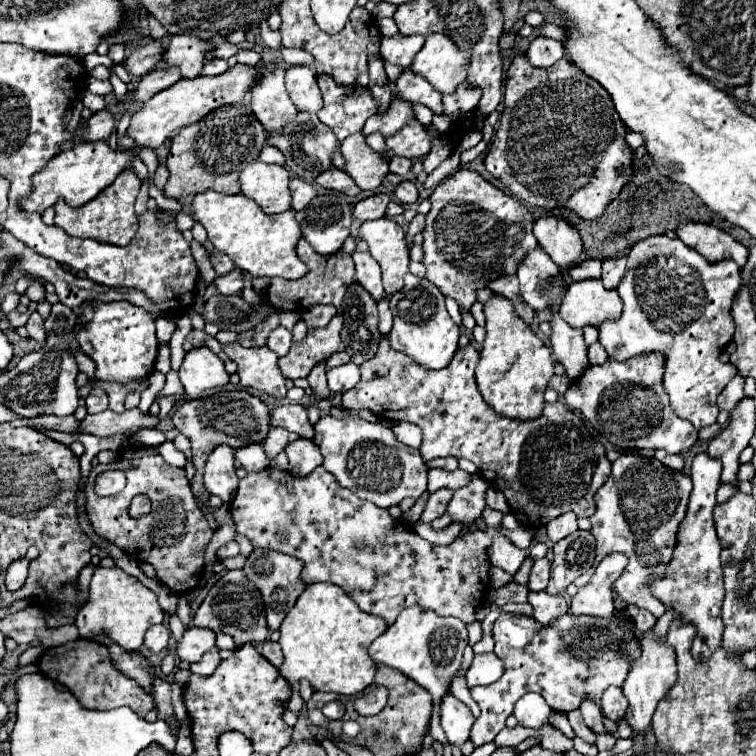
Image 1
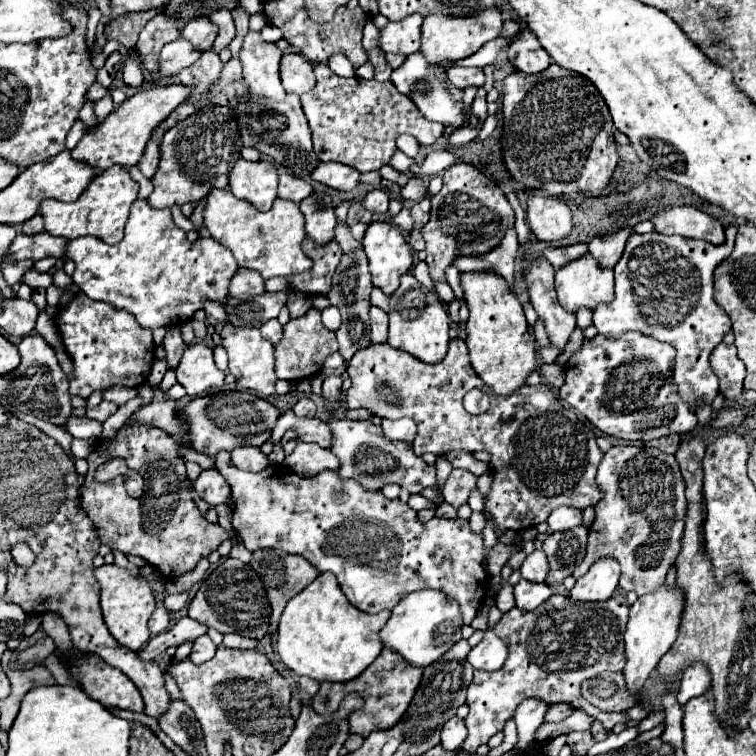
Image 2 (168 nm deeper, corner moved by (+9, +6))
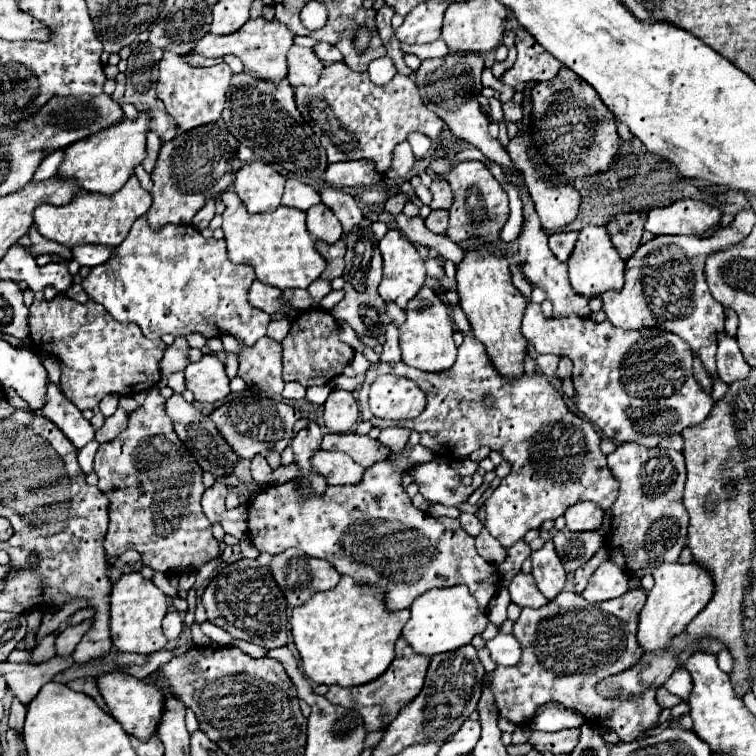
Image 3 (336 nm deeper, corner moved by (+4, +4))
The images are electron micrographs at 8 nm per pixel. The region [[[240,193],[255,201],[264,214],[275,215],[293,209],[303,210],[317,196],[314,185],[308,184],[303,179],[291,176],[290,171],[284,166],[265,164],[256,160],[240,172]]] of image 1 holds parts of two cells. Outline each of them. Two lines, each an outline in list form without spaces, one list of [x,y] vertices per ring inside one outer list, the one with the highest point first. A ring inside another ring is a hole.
[[[256,160],[240,172],[240,193],[255,201],[264,214],[291,209],[291,173],[284,166]]]
[[[291,176],[290,179],[291,209],[303,210],[317,196],[314,185],[308,184],[303,179]]]

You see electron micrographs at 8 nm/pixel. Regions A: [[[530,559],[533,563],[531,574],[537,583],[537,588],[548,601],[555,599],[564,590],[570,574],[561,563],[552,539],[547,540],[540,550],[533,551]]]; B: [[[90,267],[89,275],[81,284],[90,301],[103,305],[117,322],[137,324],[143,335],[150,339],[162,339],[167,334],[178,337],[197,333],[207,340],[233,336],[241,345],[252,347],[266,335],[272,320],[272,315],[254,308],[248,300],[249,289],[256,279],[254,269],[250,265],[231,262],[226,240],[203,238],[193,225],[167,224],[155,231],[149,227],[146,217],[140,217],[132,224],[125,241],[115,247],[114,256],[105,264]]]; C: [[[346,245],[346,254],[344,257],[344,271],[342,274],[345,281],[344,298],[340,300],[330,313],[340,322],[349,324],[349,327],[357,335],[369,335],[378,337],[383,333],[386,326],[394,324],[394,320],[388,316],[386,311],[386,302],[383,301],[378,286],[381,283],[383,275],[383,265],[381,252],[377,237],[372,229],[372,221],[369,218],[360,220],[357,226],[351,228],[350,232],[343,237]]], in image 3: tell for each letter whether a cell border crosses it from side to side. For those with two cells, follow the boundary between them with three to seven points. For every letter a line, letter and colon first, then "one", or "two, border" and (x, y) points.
A: one
B: one
C: one

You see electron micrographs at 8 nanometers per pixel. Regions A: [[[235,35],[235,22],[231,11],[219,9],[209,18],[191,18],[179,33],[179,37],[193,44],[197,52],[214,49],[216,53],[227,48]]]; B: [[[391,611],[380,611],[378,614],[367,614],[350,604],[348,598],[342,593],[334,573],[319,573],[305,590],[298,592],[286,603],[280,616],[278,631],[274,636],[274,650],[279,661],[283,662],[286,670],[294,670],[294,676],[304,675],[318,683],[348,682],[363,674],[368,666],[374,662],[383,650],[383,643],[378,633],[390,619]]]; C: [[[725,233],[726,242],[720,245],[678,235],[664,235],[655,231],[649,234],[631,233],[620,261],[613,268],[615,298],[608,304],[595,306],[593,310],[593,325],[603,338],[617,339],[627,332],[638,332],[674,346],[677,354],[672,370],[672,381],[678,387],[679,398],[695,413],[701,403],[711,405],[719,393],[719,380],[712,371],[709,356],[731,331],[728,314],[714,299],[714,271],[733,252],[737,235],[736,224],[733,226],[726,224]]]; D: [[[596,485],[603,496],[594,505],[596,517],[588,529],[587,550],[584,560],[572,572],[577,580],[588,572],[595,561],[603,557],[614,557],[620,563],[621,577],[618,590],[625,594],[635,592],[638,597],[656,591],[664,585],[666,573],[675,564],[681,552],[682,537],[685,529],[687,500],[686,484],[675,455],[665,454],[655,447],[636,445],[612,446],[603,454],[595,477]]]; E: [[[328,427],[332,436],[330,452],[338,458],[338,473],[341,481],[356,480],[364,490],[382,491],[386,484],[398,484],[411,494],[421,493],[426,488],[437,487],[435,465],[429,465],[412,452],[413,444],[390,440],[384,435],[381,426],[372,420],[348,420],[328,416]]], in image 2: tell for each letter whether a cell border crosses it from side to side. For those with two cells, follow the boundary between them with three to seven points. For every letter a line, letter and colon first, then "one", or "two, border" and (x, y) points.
A: two, border (208, 19), (216, 26), (216, 34), (211, 45), (212, 48)
B: one
C: one
D: one
E: one

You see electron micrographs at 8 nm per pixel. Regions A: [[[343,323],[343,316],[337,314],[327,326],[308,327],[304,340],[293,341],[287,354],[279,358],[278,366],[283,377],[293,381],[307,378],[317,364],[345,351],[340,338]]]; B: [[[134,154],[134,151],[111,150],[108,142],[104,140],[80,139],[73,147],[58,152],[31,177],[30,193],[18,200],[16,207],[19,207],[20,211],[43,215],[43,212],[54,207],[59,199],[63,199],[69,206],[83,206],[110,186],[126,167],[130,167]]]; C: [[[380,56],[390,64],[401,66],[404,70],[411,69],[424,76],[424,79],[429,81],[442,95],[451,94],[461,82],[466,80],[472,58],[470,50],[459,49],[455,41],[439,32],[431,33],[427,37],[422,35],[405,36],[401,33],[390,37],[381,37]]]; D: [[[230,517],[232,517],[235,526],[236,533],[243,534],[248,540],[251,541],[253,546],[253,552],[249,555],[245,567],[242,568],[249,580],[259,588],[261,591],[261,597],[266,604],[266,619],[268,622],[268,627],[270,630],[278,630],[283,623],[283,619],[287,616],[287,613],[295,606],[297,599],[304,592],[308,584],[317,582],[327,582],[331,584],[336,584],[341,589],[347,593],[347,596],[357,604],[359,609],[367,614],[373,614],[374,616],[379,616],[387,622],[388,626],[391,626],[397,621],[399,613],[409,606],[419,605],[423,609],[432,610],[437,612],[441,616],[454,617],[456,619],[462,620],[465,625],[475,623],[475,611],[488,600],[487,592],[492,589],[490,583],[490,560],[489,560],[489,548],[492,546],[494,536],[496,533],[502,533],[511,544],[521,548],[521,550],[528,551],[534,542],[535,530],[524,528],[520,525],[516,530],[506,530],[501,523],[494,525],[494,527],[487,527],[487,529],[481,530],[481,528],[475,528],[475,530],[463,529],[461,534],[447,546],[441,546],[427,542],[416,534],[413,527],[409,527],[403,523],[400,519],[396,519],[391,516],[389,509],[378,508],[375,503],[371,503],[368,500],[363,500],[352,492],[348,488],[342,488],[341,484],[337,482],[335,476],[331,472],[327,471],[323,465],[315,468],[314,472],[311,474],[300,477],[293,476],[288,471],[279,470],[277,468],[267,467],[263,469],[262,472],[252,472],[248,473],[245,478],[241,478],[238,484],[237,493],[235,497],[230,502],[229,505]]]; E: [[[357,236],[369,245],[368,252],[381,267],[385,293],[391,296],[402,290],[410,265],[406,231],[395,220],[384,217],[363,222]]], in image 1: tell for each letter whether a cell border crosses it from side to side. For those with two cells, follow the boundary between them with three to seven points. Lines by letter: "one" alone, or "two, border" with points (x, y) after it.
A: one
B: one
C: two, border (426, 37), (423, 45), (412, 59), (410, 68)
D: two, border (253, 549), (257, 547), (275, 549), (298, 558), (303, 563), (300, 575), (306, 585)
E: one

